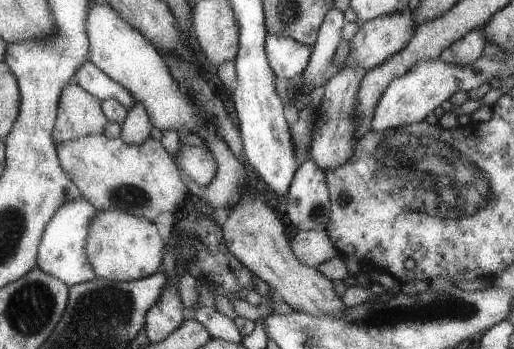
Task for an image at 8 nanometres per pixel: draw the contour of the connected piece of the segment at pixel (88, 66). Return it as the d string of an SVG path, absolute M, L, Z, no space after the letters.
M90 61L83 63L74 73L75 82L85 88L90 94L101 101L104 99L116 99L120 101L129 111L135 102L131 92L119 82L112 80Z

